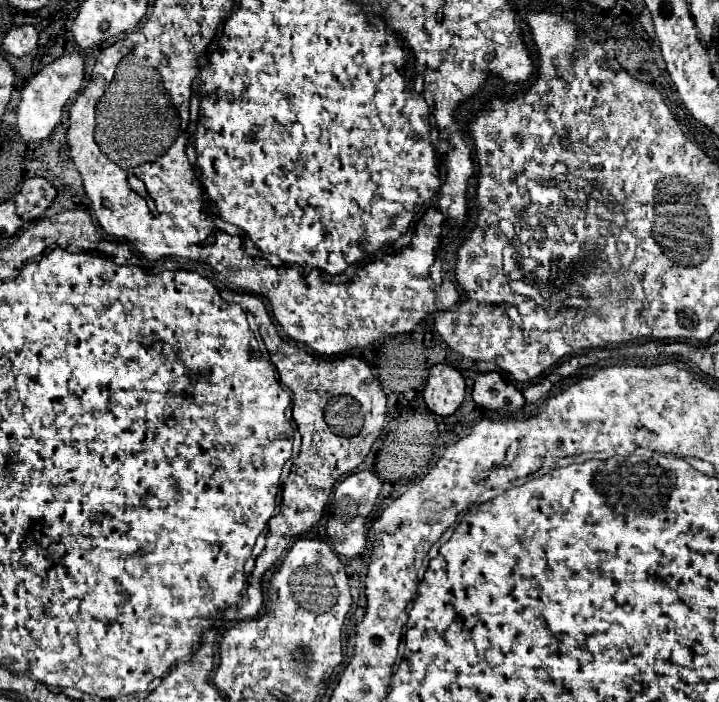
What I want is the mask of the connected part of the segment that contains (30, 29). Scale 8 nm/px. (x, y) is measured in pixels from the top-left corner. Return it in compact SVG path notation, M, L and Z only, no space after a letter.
M20 26L20 28L12 28L4 40L2 40L2 48L4 52L20 58L24 54L28 54L30 50L34 50L38 44L38 32L34 26Z

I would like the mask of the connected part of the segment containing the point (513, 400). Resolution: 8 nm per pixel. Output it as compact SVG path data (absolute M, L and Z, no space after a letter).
M498 372L478 374L474 380L472 398L478 406L492 410L504 410L504 408L518 410L524 406L522 392L514 384L506 382L504 376Z

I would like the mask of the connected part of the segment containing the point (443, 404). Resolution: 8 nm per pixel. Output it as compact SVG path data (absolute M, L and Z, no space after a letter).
M448 364L432 366L424 388L426 408L438 416L454 414L464 400L464 388L464 378L456 368Z

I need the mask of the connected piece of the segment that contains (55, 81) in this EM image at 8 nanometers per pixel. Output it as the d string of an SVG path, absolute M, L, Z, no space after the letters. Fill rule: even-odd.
M68 52L62 58L54 60L52 64L44 66L34 78L26 82L22 88L22 98L18 104L18 120L16 120L16 132L22 142L40 142L46 140L56 124L62 118L64 106L76 98L76 94L82 90L84 82L84 56L80 52Z

